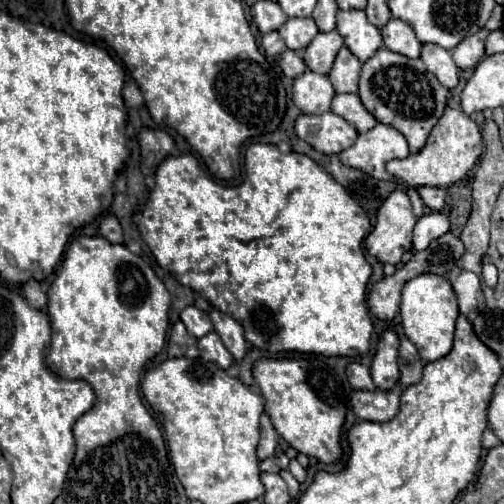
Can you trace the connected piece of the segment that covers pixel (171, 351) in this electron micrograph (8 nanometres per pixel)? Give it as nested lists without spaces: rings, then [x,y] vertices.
[[[176,321],[168,337],[168,357],[198,357],[196,339],[188,335],[182,321]]]

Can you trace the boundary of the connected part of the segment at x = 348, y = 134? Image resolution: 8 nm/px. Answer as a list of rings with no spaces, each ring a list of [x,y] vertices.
[[[334,113],[300,115],[296,121],[296,135],[310,143],[316,151],[332,155],[354,145],[358,133],[342,117]]]

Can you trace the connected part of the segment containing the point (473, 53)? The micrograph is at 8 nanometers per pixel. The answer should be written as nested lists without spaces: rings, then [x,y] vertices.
[[[480,29],[478,33],[466,37],[454,51],[452,57],[460,69],[474,69],[478,61],[484,57],[484,43],[488,37],[488,29]]]

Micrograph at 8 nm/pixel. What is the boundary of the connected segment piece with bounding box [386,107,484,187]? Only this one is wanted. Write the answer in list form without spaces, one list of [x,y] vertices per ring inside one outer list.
[[[446,107],[444,115],[440,117],[438,125],[432,129],[424,149],[420,153],[408,155],[406,159],[392,159],[386,163],[386,171],[404,181],[410,187],[420,187],[420,185],[428,185],[428,187],[448,187],[452,183],[458,183],[466,177],[466,173],[476,165],[476,161],[482,155],[482,135],[480,135],[480,127],[460,109],[452,109]]]

